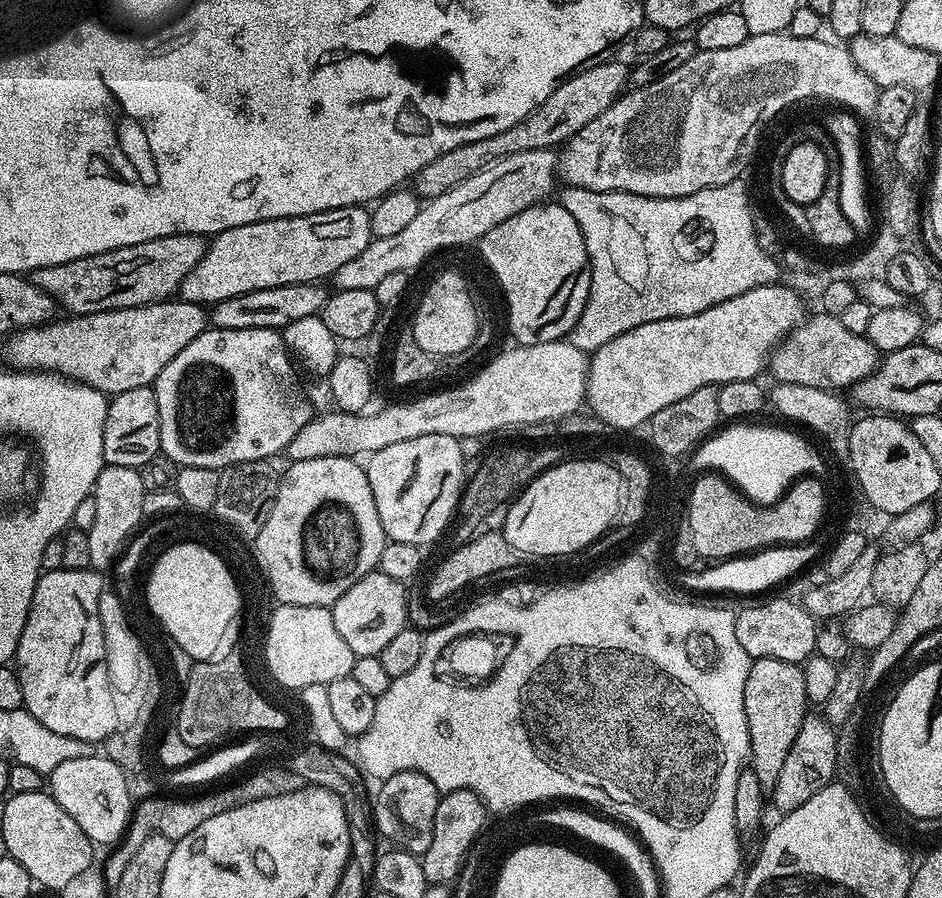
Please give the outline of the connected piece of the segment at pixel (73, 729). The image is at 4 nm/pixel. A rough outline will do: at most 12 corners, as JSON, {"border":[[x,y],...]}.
{"border":[[99,574],[40,575],[14,657],[26,711],[93,746],[116,731]]}

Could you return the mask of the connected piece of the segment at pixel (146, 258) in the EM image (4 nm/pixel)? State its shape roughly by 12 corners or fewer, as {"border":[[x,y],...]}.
{"border":[[202,236],[46,266],[30,279],[74,316],[158,304],[202,262]]}

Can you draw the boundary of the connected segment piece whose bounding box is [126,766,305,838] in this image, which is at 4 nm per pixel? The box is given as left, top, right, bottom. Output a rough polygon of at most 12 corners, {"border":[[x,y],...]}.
{"border":[[290,766],[260,768],[193,800],[135,805],[135,838],[190,834],[206,818],[305,787]]}

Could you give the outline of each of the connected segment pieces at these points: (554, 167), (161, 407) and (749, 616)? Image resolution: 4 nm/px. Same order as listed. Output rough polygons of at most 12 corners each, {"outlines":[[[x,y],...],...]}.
{"outlines":[[[553,149],[495,160],[330,277],[375,290],[545,203]],[[209,327],[155,382],[181,468],[276,458],[302,430],[270,330]],[[784,596],[739,609],[738,646],[752,660],[803,665],[818,621]]]}

